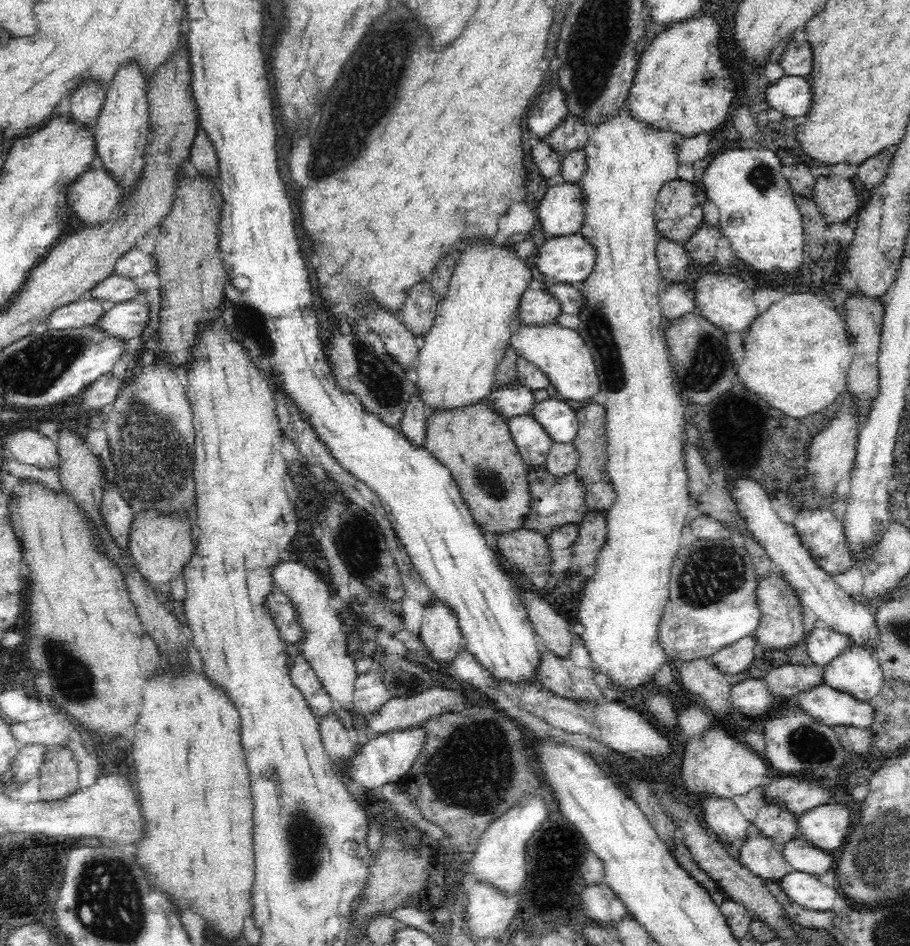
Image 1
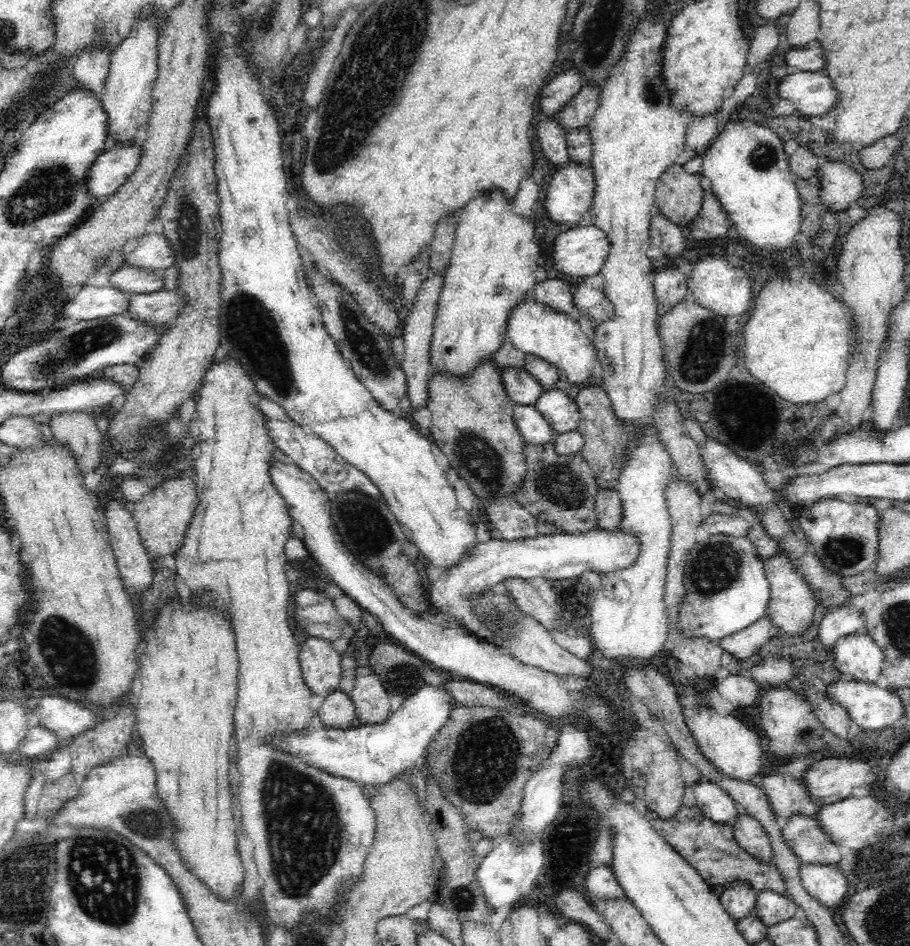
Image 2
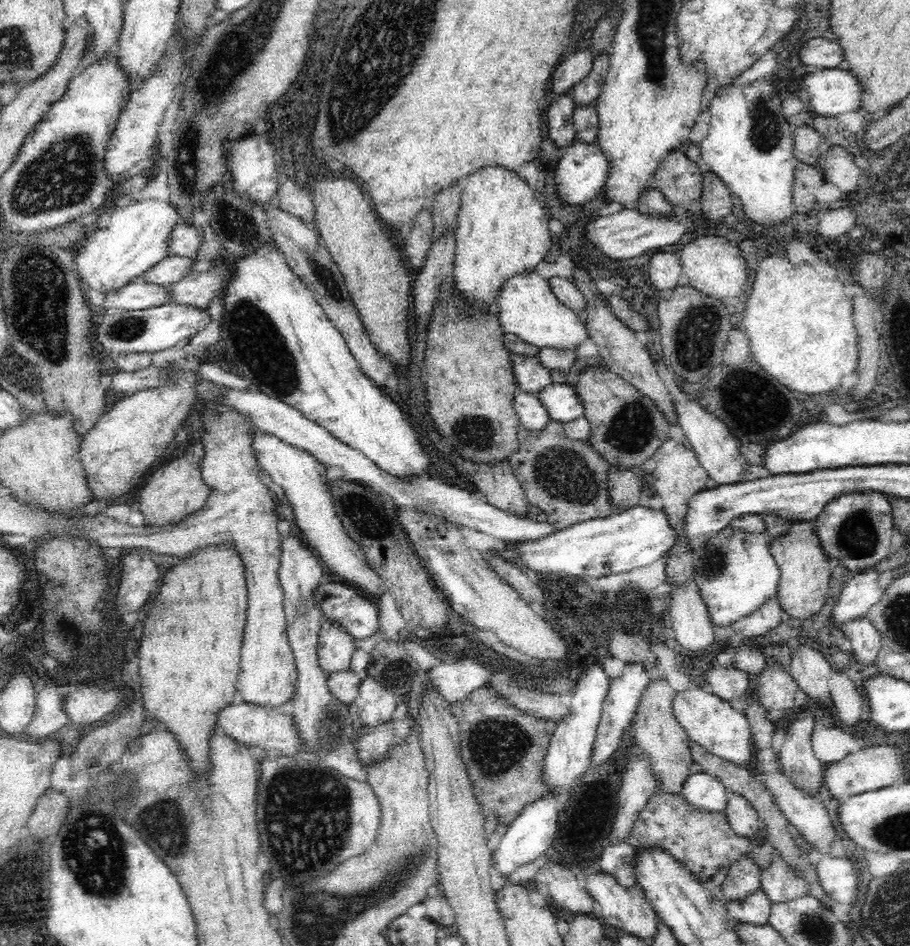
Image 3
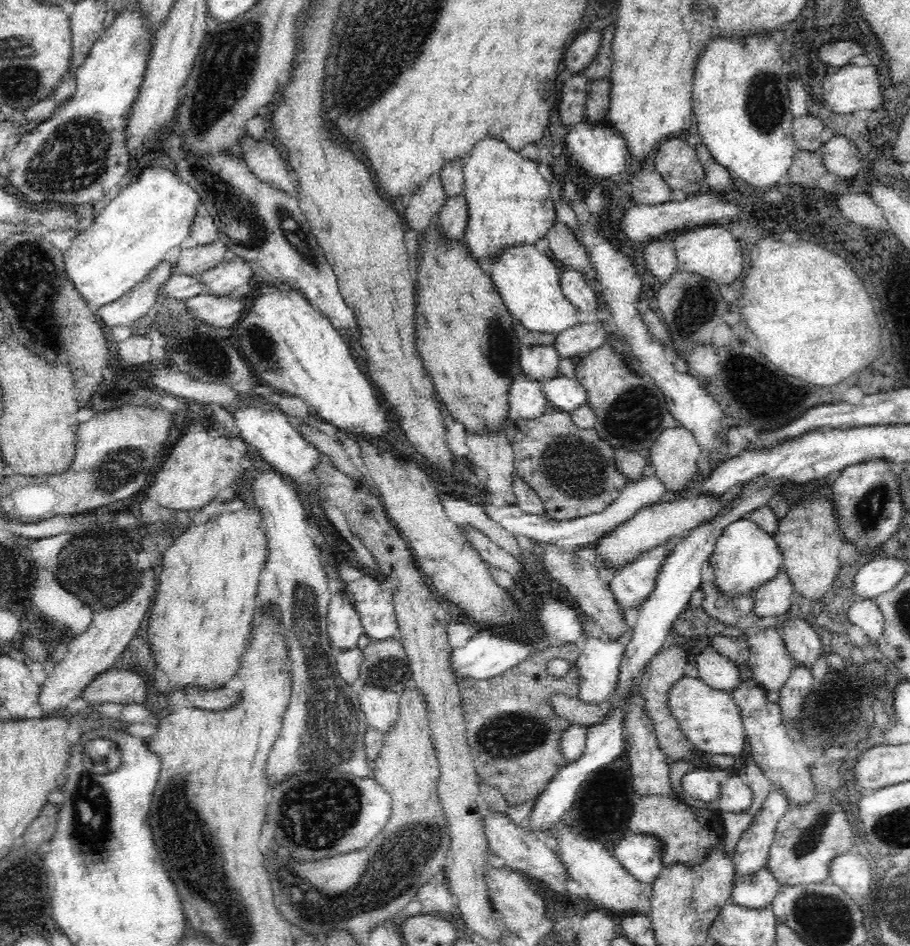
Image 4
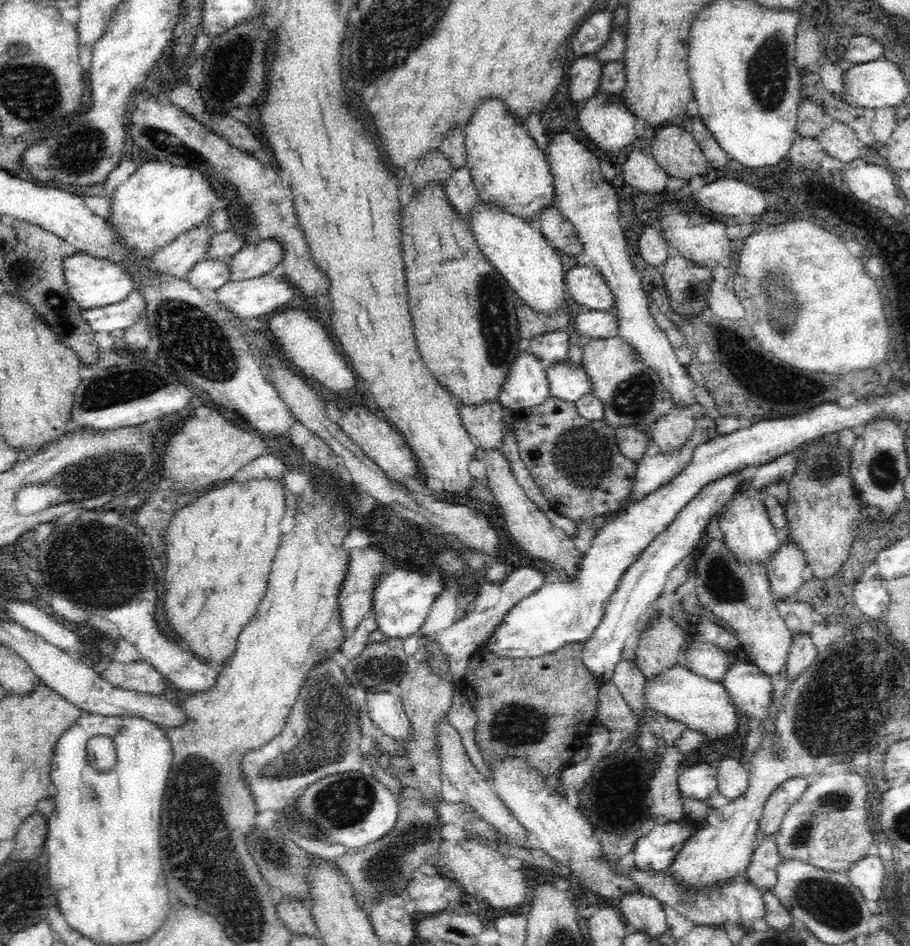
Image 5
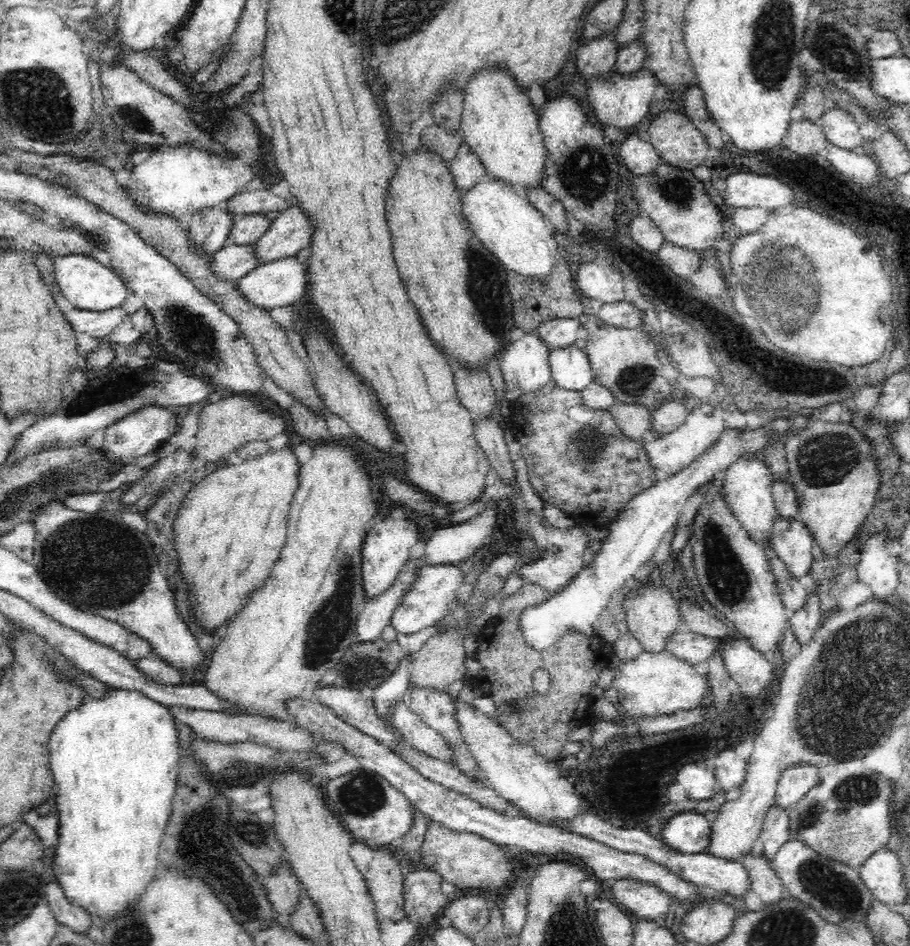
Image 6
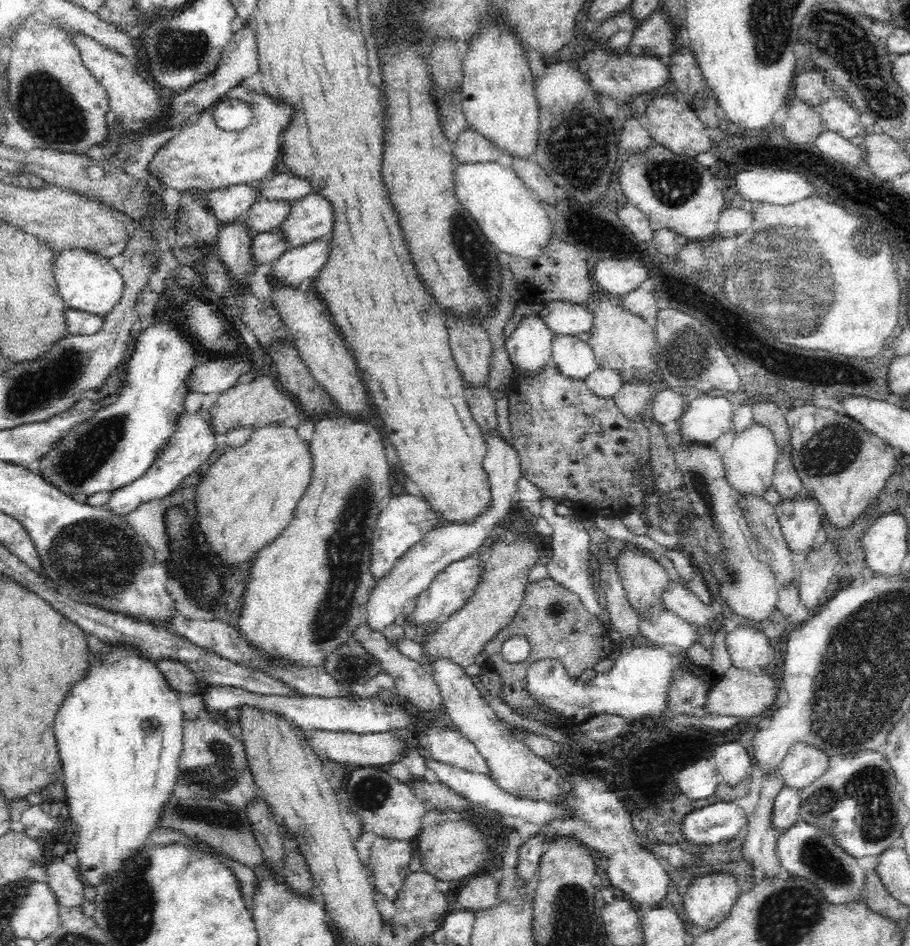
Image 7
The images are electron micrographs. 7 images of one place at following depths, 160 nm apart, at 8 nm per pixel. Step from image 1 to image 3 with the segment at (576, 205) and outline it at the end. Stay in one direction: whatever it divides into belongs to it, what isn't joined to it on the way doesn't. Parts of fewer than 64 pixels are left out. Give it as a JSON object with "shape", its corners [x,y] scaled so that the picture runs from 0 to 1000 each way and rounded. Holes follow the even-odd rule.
{"shape":[[[632,145],[618,159],[618,165],[609,182],[611,205],[622,216],[630,216],[631,218],[643,216],[662,202],[668,186],[670,186],[671,178],[673,168],[657,151],[646,151],[646,149]]]}

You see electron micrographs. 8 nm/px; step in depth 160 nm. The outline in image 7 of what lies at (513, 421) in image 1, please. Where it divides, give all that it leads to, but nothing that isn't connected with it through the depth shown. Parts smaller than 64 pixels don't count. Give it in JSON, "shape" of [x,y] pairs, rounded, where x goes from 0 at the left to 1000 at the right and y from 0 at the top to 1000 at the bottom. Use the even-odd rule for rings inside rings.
{"shape":[[[593,331],[576,332],[555,362],[565,391],[571,389],[573,393],[586,394],[603,384],[609,355]]]}

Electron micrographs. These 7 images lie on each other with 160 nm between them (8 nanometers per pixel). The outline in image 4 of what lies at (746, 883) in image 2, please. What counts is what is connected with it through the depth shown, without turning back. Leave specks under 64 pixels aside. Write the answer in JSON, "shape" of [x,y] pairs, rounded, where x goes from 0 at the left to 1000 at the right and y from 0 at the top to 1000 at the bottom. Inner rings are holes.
{"shape":[[[848,832],[824,873],[812,885],[805,904],[809,927],[843,913],[853,875],[868,853],[866,839],[859,833]]]}

